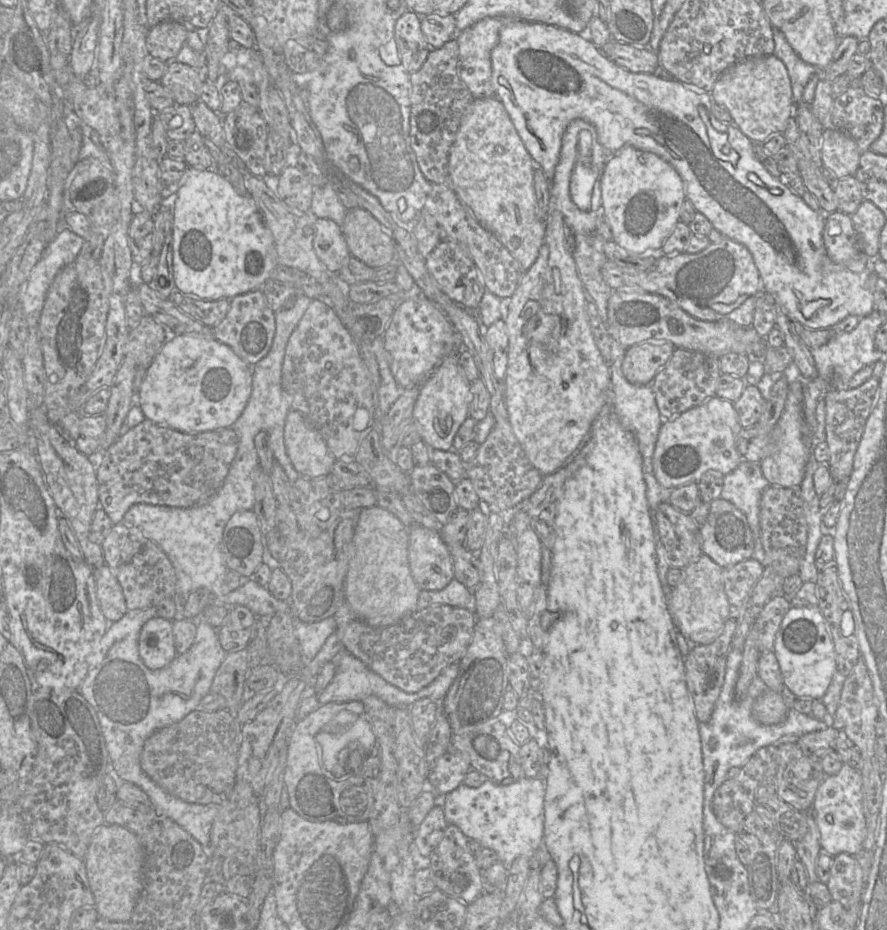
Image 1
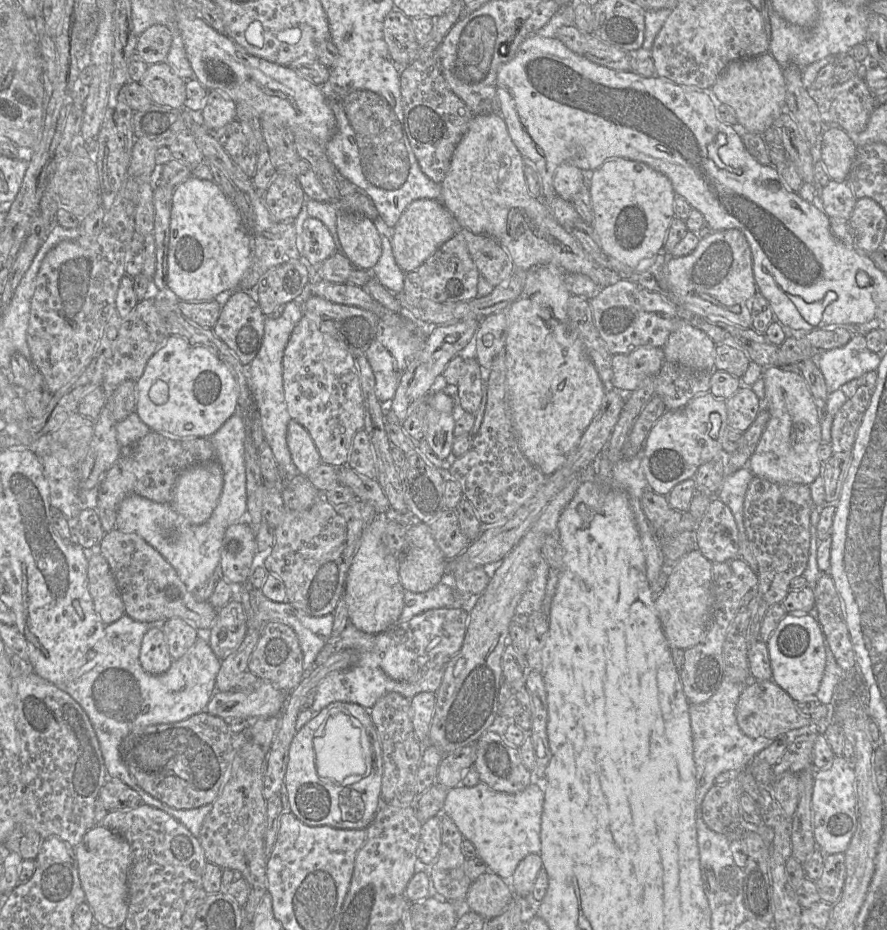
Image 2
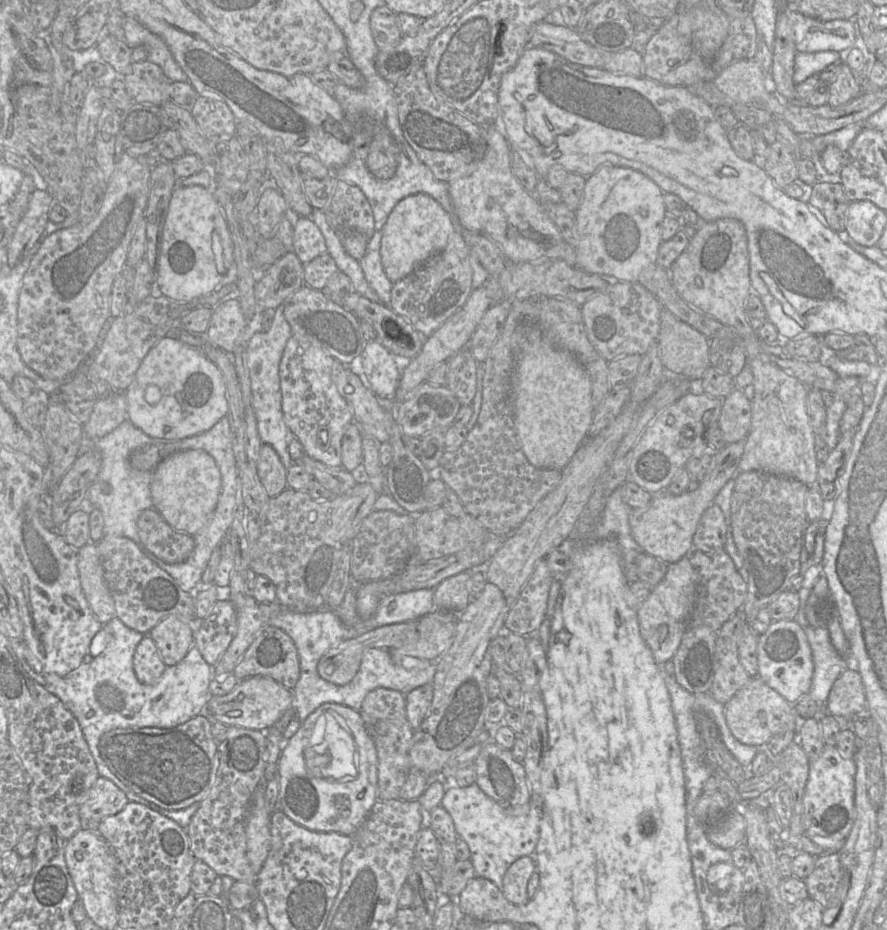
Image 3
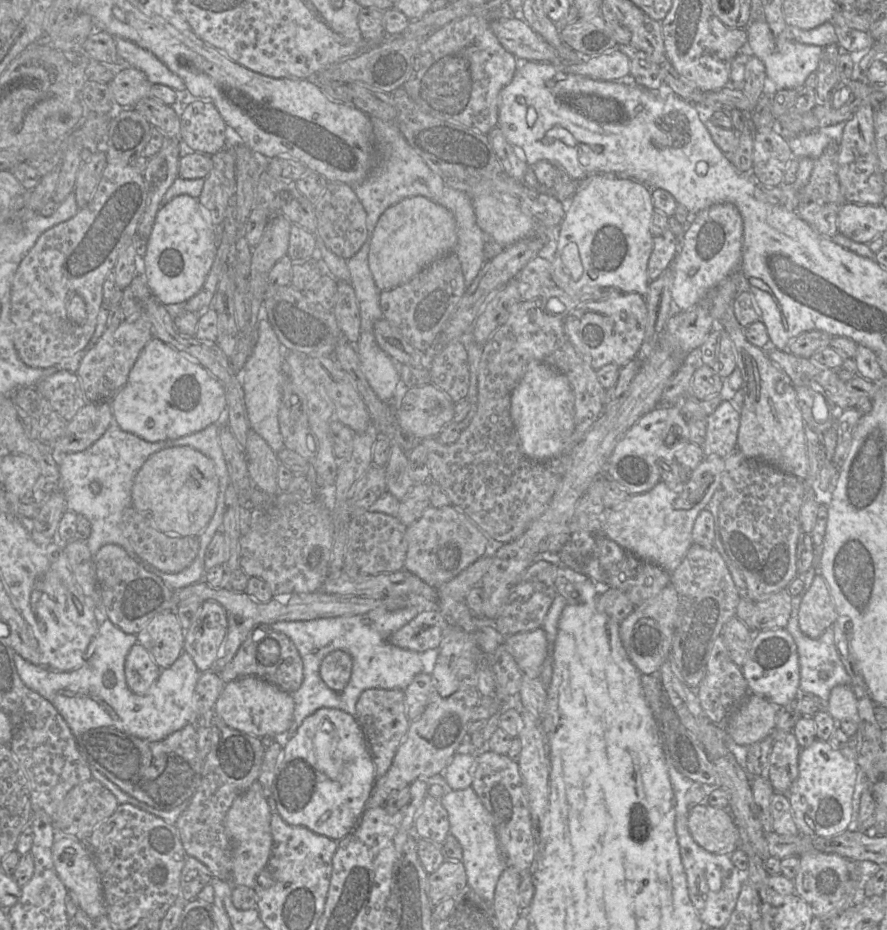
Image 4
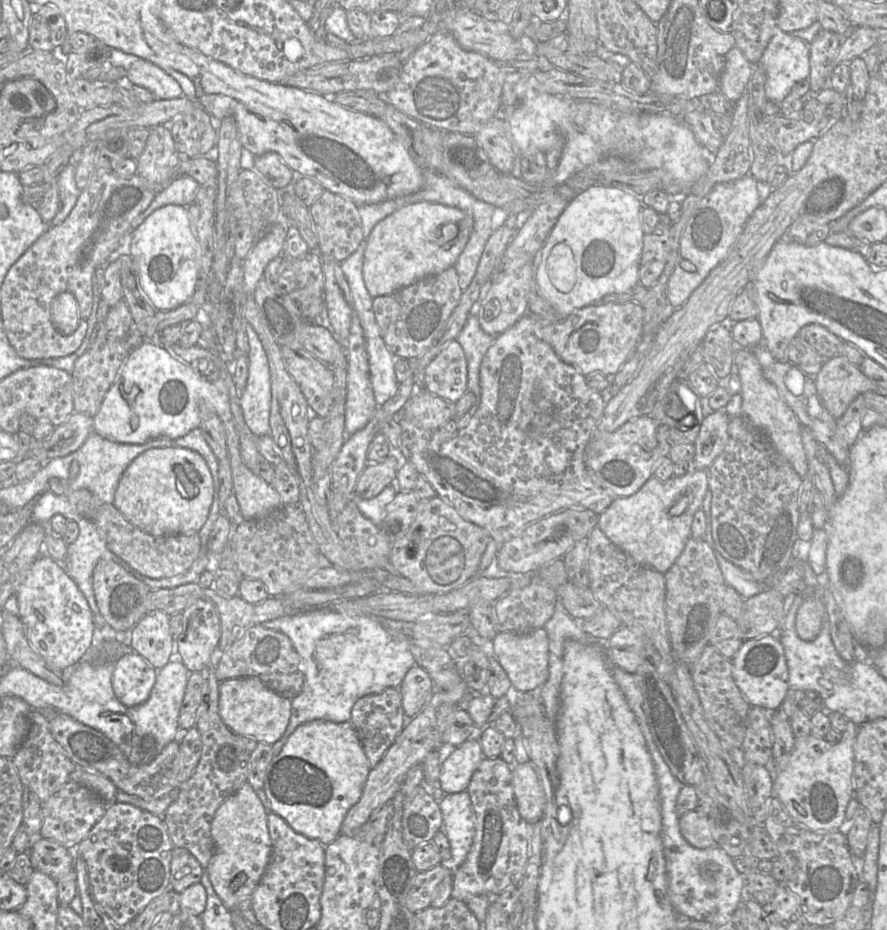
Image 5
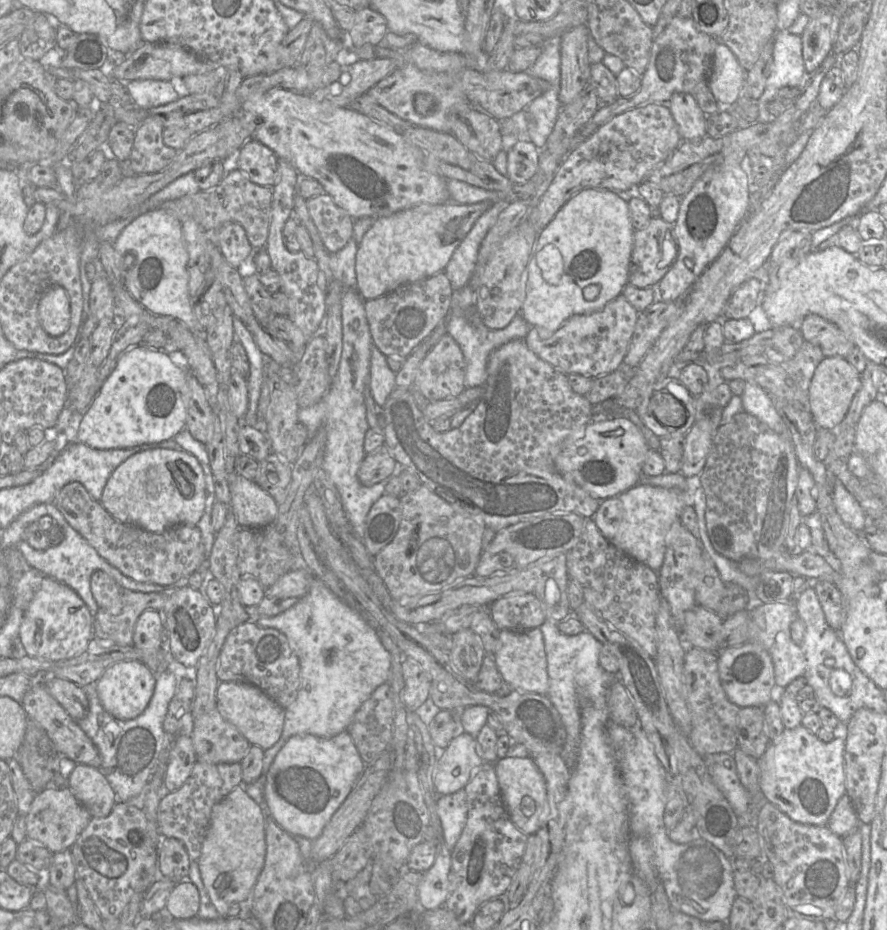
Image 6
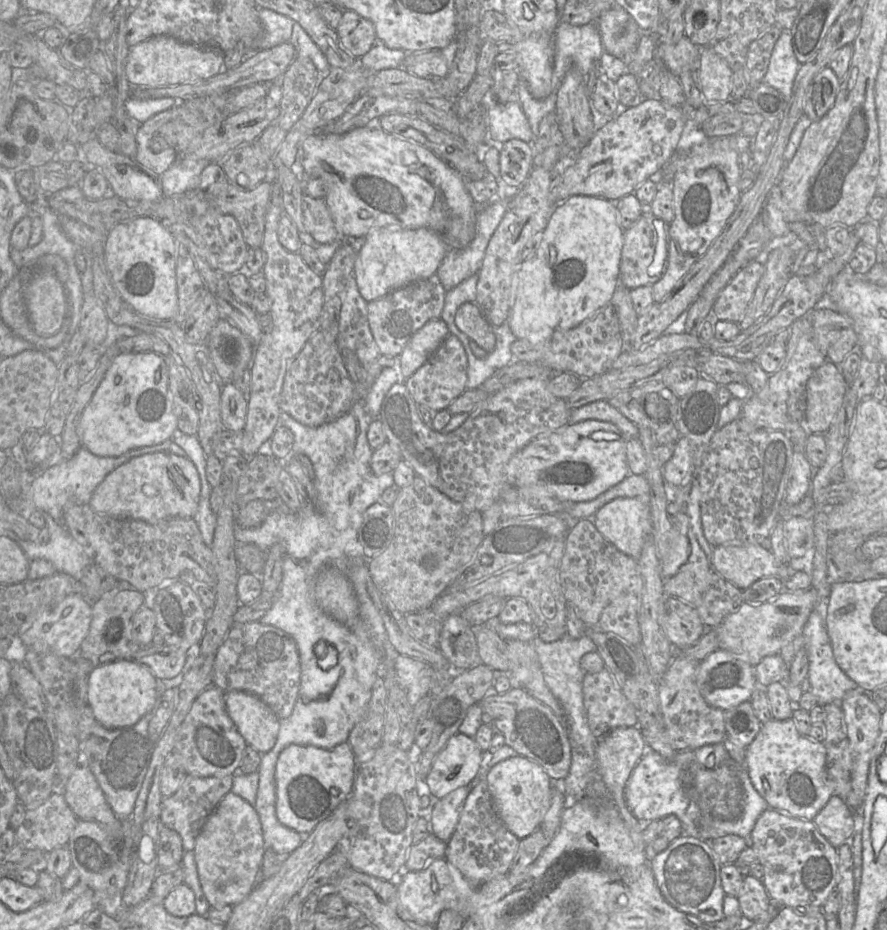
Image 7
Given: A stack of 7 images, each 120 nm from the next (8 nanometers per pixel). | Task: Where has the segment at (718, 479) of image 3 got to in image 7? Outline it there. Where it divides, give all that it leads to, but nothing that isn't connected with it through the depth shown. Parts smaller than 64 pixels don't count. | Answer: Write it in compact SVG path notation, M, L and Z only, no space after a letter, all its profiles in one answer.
M642 497L615 498L589 519L606 540L635 561L651 535L650 509Z

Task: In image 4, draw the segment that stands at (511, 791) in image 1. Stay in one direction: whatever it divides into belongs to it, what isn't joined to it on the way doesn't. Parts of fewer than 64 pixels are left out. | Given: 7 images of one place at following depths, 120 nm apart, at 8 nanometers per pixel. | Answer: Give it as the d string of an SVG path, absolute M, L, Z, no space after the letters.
M471 786L461 790L452 790L443 795L440 801L448 814L449 833L458 840L463 849L461 861L465 867L468 888L476 892L488 904L492 904L497 881L506 865L498 848L491 815Z

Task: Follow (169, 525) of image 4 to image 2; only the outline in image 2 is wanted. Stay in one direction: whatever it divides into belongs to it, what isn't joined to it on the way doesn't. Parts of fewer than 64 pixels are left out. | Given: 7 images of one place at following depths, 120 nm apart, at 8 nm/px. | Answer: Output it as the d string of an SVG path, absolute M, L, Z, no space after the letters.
M214 459L183 470L175 483L171 506L187 522L206 522L218 504L223 488L223 471Z

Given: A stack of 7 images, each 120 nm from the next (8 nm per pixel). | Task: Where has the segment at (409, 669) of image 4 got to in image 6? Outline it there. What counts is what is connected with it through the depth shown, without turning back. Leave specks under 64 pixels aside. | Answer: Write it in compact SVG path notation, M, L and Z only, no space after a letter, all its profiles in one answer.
M314 577L309 591L286 611L271 617L255 617L261 628L274 628L283 633L296 654L300 665L300 686L295 701L285 710L282 734L279 740L264 751L262 767L262 786L264 789L266 774L276 755L290 737L309 734L329 739L347 730L352 718L360 706L381 684L387 683L391 669L391 657L381 643L377 631L357 612L336 596L320 579Z

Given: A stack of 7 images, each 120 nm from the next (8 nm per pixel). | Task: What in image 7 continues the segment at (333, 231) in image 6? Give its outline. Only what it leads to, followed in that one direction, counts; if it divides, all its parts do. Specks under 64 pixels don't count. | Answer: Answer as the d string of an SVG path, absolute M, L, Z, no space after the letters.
M304 194L302 211L304 227L311 240L320 244L328 244L340 238L324 199Z

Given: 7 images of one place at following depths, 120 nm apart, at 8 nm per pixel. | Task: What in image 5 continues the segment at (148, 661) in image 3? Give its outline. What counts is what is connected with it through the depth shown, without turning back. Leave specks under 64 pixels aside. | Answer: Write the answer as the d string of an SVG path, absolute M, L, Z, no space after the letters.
M138 653L125 654L115 663L112 675L115 696L126 707L145 703L155 684L157 671Z

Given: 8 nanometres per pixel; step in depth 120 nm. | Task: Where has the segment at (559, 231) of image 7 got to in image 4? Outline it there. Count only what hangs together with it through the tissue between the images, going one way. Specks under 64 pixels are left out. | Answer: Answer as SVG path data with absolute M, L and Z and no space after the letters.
M599 173L587 176L589 181L568 201L561 201L567 212L560 224L557 250L552 261L554 282L567 293L580 292L584 287L614 287L623 293L636 292L644 298L650 283L647 266L653 250L650 231L655 208L651 189L626 176Z

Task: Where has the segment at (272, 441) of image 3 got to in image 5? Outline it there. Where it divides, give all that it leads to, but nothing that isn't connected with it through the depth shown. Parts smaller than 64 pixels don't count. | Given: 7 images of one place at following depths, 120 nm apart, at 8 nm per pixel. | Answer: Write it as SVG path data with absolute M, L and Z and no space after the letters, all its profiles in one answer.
M242 319L249 342L248 377L240 393L239 404L244 420L257 437L270 435L271 380L269 364L264 348L252 328Z

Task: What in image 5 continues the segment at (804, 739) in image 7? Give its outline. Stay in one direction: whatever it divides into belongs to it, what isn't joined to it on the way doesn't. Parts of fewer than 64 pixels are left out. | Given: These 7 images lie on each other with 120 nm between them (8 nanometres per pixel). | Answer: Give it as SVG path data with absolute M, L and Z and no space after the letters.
M847 722L846 730L842 732L840 742L830 743L825 738L812 733L796 737L795 743L786 765L777 770L773 776L773 797L777 797L790 816L808 829L815 832L839 830L845 823L845 812L853 796L852 774L854 769L854 751L859 725Z

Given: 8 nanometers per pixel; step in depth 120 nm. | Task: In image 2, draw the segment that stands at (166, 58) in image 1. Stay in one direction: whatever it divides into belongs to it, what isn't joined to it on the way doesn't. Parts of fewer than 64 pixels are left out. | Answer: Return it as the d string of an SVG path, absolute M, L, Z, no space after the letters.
M152 25L139 37L138 54L148 65L164 62L172 43L172 33L164 25Z

